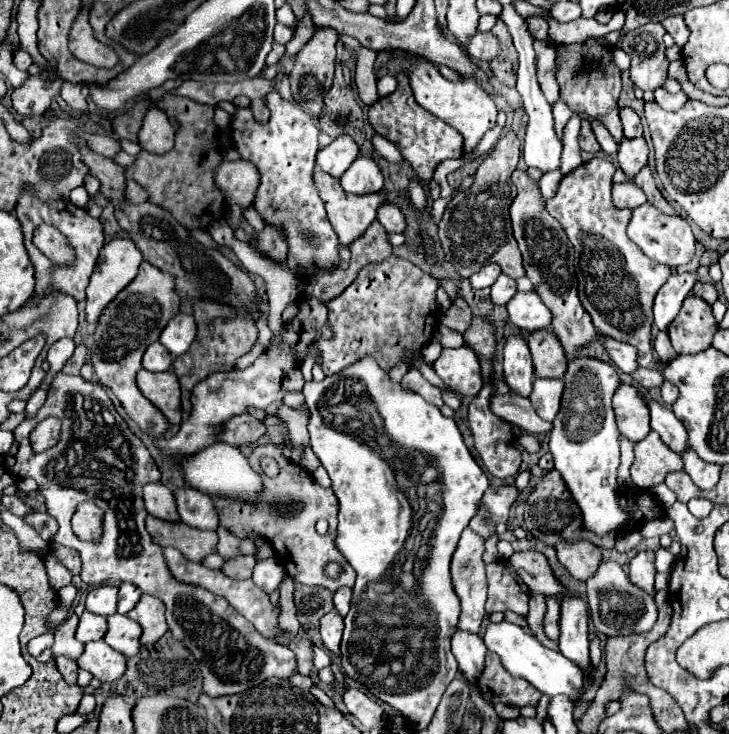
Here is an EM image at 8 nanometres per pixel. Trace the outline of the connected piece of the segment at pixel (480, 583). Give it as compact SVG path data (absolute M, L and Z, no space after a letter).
M466 527L462 531L460 541L458 541L458 547L456 547L454 555L452 555L450 577L452 577L454 591L456 591L458 599L460 599L460 607L462 607L458 627L460 629L466 629L470 633L478 633L480 631L482 617L486 615L486 611L484 611L484 603L486 603L486 575L484 575L482 555L484 555L484 537L480 537L470 527Z

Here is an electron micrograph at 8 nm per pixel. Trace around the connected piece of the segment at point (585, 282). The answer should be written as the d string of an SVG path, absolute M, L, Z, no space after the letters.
M602 157L582 163L560 181L558 193L546 201L546 211L560 221L574 245L578 295L584 309L590 313L594 327L612 339L634 345L638 349L640 367L658 369L658 361L654 361L650 347L652 301L672 269L644 257L644 253L640 253L628 239L626 225L632 209L618 209L612 203L610 191L614 173L616 165Z

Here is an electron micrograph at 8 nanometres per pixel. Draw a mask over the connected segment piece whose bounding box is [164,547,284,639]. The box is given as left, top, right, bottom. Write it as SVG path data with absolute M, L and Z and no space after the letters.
M170 547L170 549L164 549L164 557L166 557L166 565L168 565L168 569L170 569L170 573L172 573L172 577L174 577L176 581L186 583L186 585L204 587L204 589L212 591L214 595L224 597L224 599L226 599L240 615L244 615L244 617L256 627L256 631L262 633L264 637L274 639L274 637L278 637L278 635L284 635L284 631L282 631L280 625L278 625L280 609L272 605L268 593L264 593L264 589L256 587L252 579L244 579L244 581L240 581L240 579L230 579L230 577L226 577L220 569L208 569L208 567L202 567L200 563L186 561L186 559L178 553L178 549L172 549L172 547Z

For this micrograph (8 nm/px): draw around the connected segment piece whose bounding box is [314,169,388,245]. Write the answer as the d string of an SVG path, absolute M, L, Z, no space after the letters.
M320 169L314 171L314 183L318 187L318 193L320 193L320 199L324 201L326 205L326 211L328 211L328 219L332 223L332 229L336 231L338 239L342 245L350 245L352 241L356 241L368 227L370 223L376 219L376 211L380 205L384 205L388 199L386 199L386 191L380 191L380 193L370 193L370 195L350 195L346 193L342 187L340 187L340 181Z

